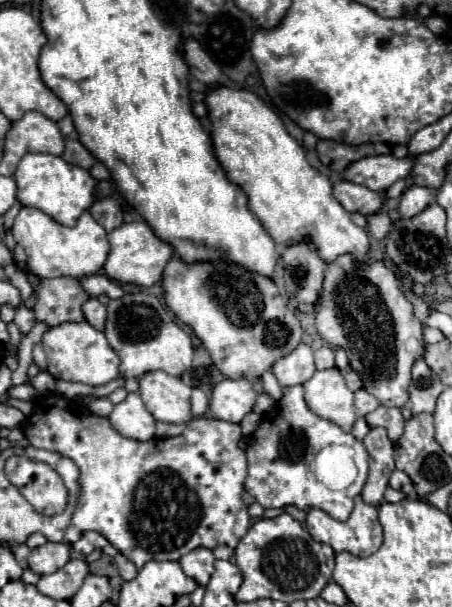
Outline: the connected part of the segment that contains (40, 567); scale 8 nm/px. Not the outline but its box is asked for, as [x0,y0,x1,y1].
[28,542,70,574]

